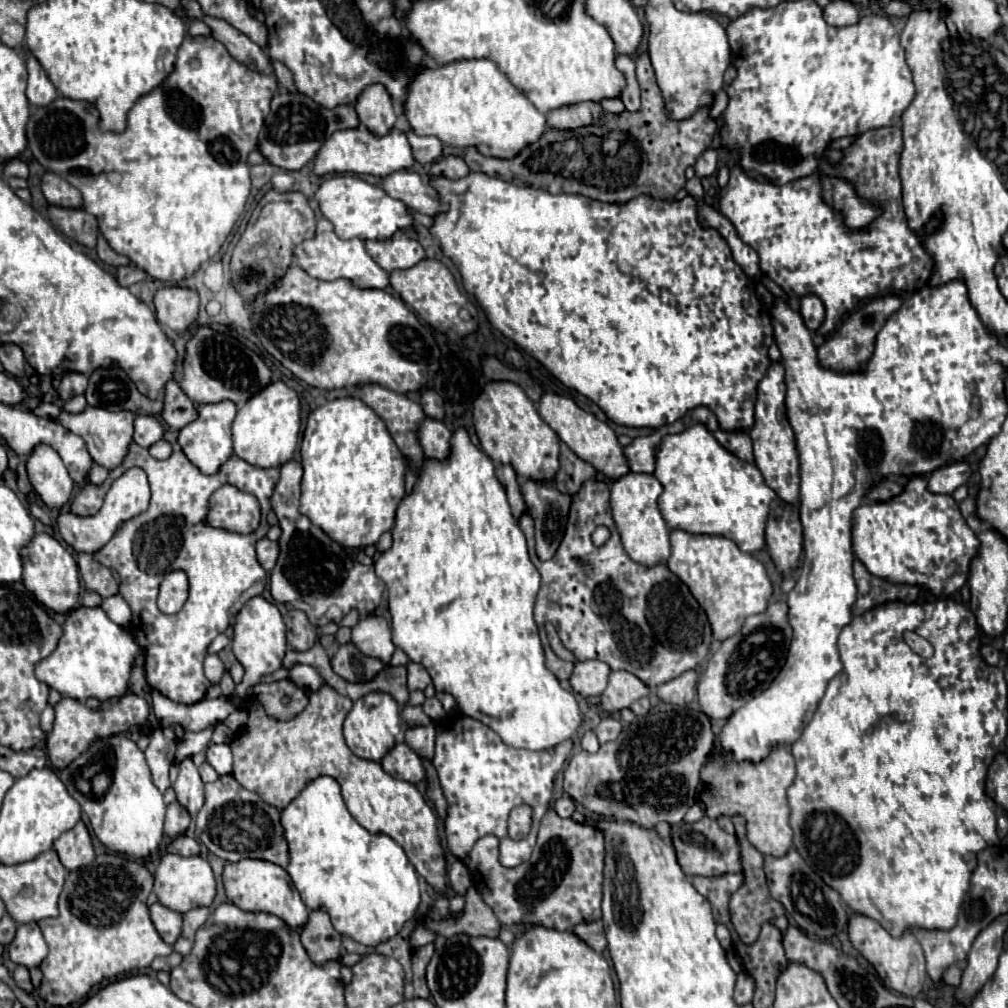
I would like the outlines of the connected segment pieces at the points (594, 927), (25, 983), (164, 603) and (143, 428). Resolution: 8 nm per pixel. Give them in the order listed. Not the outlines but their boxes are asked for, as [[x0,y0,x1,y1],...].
[[573,921,607,953],[13,965,33,991],[157,571,189,613],[135,417,165,447]]

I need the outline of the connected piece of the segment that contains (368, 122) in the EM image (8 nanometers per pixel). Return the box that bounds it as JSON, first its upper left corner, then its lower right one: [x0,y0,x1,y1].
[355,85,397,137]

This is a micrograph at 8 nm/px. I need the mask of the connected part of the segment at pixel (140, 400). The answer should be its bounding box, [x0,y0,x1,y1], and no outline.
[85,365,163,415]

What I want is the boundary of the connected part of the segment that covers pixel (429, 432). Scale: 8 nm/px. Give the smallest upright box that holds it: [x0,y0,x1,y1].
[419,417,451,461]

